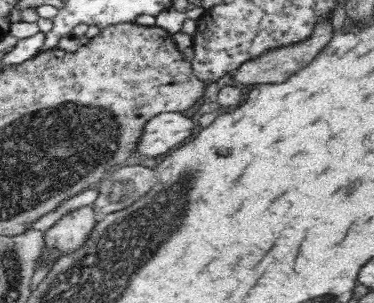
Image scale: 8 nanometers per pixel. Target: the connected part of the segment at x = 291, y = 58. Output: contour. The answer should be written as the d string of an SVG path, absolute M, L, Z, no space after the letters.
M329 18L321 20L313 28L312 34L307 39L289 46L276 47L256 57L257 59L251 59L251 61L243 63L243 65L231 73L224 81L232 85L237 85L237 87L253 87L257 84L283 83L288 77L291 77L293 73L297 73L299 69L307 67L307 65L315 59L315 55L320 53L332 37L332 20Z

